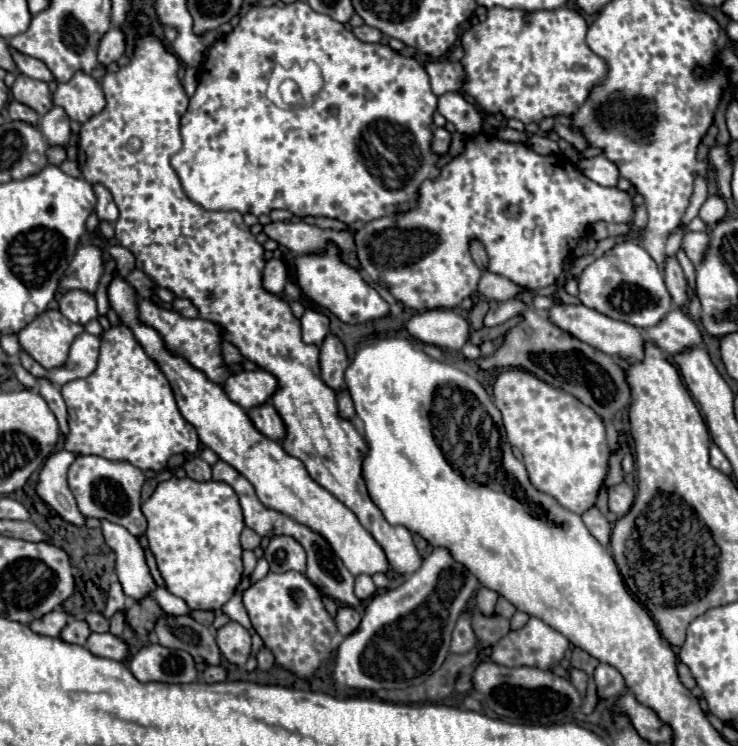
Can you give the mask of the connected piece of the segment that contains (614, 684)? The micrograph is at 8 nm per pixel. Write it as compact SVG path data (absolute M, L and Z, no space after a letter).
M600 664L594 672L594 680L596 680L598 696L602 700L614 700L626 686L622 674L610 664Z

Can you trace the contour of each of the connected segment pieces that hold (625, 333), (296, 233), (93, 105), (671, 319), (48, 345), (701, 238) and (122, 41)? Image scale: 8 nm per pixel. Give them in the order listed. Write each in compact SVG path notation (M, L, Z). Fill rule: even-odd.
M554 304L548 310L548 320L558 326L560 330L568 332L570 336L594 346L600 352L606 352L614 358L628 358L632 362L642 360L644 354L644 338L638 332L638 328L632 328L632 324L624 324L620 320L612 320L584 304Z
M270 222L264 226L264 232L270 240L274 240L298 254L322 252L326 242L332 240L334 244L338 244L342 248L344 256L346 254L354 256L354 248L352 248L354 228L348 228L344 232L334 232L334 230L320 230L320 228L304 224L304 222Z
M78 70L70 82L60 82L54 92L54 104L62 106L72 120L84 122L106 106L102 86L96 78Z
M674 308L660 324L656 324L656 328L650 328L646 332L648 338L668 354L680 354L690 348L704 346L700 328L692 320L688 320L678 308Z
M48 310L18 334L18 342L44 368L58 368L66 362L68 348L80 332L84 328L66 320L58 310Z
M684 232L680 248L686 252L686 256L700 264L700 256L704 256L704 244L708 244L708 234L706 232Z
M110 28L98 46L98 62L110 66L126 54L126 34L120 28Z

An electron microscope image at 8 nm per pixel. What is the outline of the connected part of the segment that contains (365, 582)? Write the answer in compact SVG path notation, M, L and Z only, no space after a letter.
M360 574L360 576L356 576L354 592L356 592L356 596L360 600L370 600L376 594L376 586L374 586L374 582L372 582L372 578L368 574Z

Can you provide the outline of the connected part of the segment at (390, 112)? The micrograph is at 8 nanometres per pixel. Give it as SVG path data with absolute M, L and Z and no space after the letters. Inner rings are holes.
M292 2L286 4L284 8L278 6L256 6L250 8L238 22L238 26L224 38L216 40L208 52L206 52L206 60L202 62L200 68L200 84L196 88L196 94L190 98L190 106L188 112L182 118L182 150L178 154L174 154L172 164L174 170L182 182L184 192L188 194L190 200L196 200L196 204L208 208L208 210L236 210L240 214L252 212L256 216L260 214L270 214L272 210L288 210L296 216L328 216L328 218L338 218L346 224L352 224L356 220L360 222L372 222L376 218L382 216L390 216L396 212L404 212L408 208L412 208L412 204L416 202L416 194L418 194L418 186L426 180L426 178L436 178L438 176L438 168L434 166L434 162L438 160L436 154L430 152L430 142L432 142L432 114L436 112L436 96L430 88L430 80L428 74L424 70L424 66L416 60L416 58L406 58L400 52L392 50L386 44L368 44L358 40L350 30L344 28L344 24L332 20L330 16L324 16L316 10L312 10L308 4L304 2ZM308 60L314 60L320 70L322 70L322 78L324 84L320 88L320 92L316 94L314 102L308 108L278 108L276 104L272 104L266 98L266 86L268 86L268 78L270 72L274 70L276 64L304 64Z

